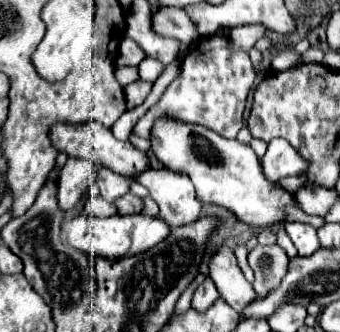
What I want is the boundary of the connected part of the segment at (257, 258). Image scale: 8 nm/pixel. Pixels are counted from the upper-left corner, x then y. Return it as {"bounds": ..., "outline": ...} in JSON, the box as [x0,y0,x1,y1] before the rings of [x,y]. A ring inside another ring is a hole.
{"bounds":[248,245,288,297],"outline":[[[258,245],[254,251],[248,253],[248,263],[254,271],[254,291],[258,297],[266,297],[268,291],[272,291],[288,269],[288,255],[278,247],[262,247]]]}

